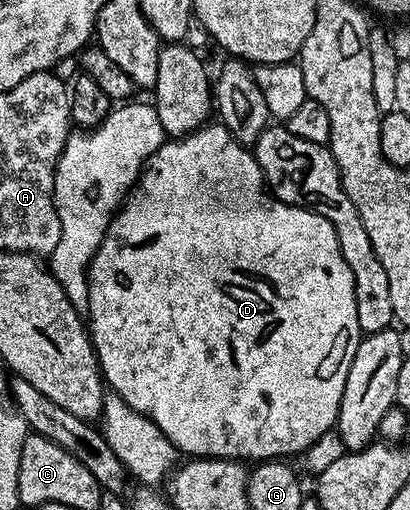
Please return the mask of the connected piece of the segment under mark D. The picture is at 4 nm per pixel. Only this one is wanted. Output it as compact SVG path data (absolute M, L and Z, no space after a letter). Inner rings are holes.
M207 124L199 126L185 138L163 141L160 149L146 162L118 213L110 219L104 240L90 261L88 281L88 329L105 383L133 410L151 418L156 428L160 428L160 432L164 432L164 436L168 436L183 455L231 460L286 460L289 454L301 455L320 436L335 429L340 396L344 396L344 380L348 380L352 356L356 356L356 348L364 337L360 320L356 320L352 268L348 268L344 252L340 252L336 228L316 212L284 204L275 198L253 153L241 146L226 126Z

